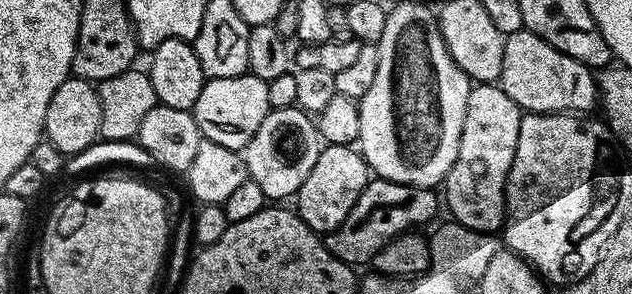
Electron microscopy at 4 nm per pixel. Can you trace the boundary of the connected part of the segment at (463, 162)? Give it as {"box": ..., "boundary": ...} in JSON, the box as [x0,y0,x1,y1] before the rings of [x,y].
{"box":[445,82,521,233],"boundary":[[[479,82],[472,87],[469,94],[469,102],[467,103],[467,109],[465,110],[465,126],[461,130],[461,142],[459,143],[459,149],[457,150],[457,158],[453,162],[453,166],[449,170],[447,179],[445,181],[445,189],[447,188],[447,200],[445,196],[445,204],[451,207],[451,212],[455,215],[455,220],[459,224],[464,224],[467,228],[472,228],[475,232],[495,232],[498,233],[502,229],[505,219],[505,205],[507,203],[507,176],[511,172],[513,166],[513,158],[515,157],[515,151],[517,150],[517,134],[519,133],[519,117],[521,115],[520,108],[513,102],[513,98],[509,98],[509,94],[505,94],[502,87],[496,86],[491,82]]]}

